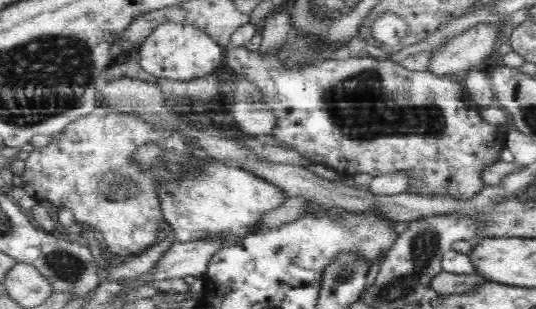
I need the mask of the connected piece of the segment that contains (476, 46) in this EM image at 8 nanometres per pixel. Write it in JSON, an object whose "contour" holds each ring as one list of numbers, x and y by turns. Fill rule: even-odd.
{"contour":[[481,22,449,40,432,54,427,71,437,77,447,77,447,74,477,69,478,64,493,54,501,34,500,26]]}

